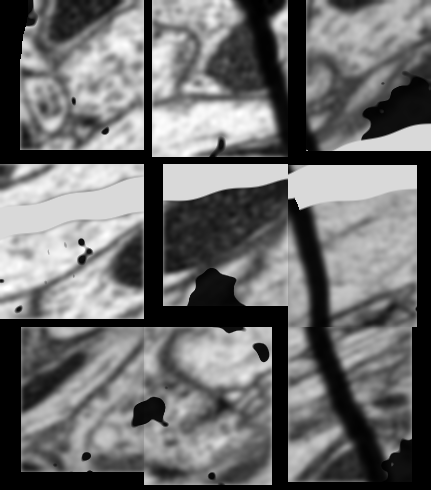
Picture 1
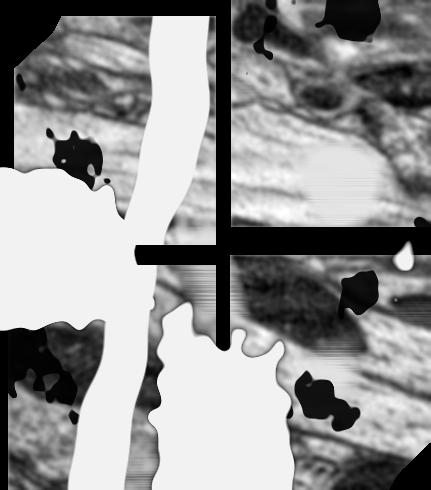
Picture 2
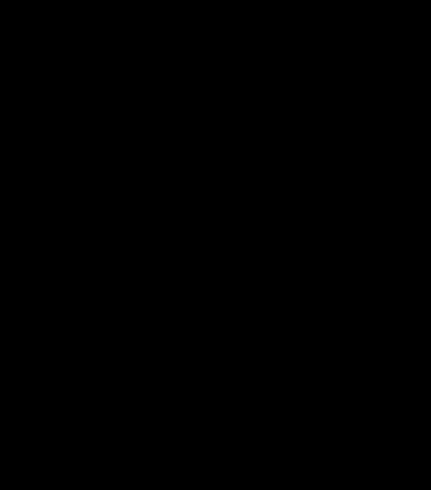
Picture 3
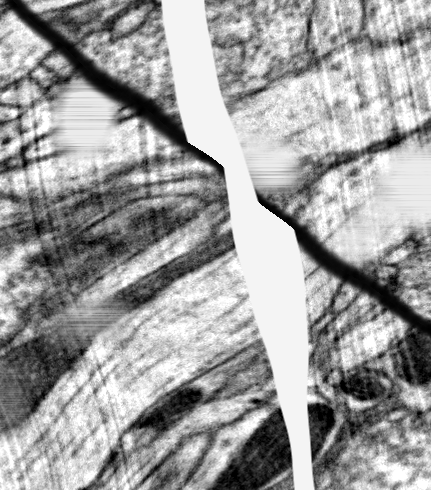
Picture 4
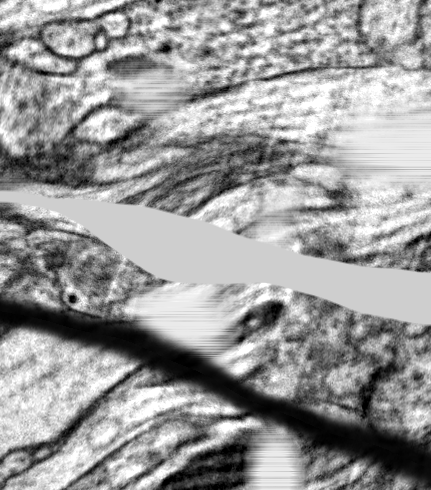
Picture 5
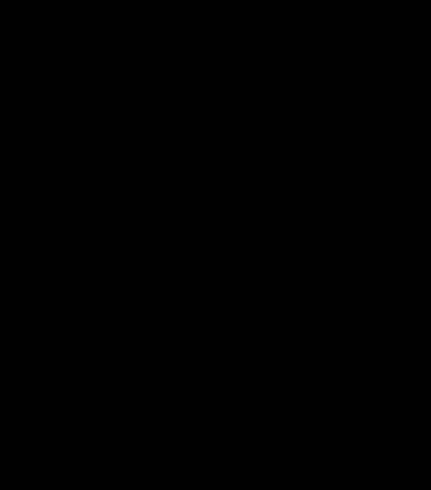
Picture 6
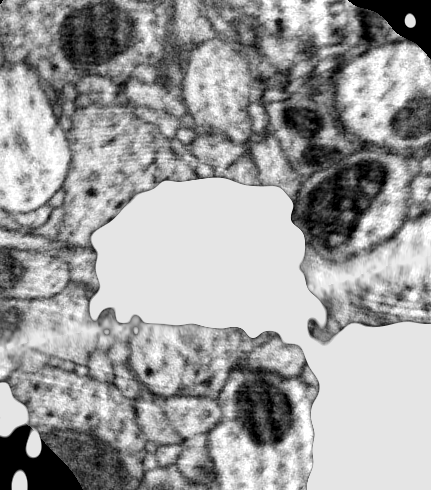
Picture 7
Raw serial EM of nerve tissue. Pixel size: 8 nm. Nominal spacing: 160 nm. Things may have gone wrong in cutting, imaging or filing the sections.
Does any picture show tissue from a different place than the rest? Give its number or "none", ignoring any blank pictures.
7

